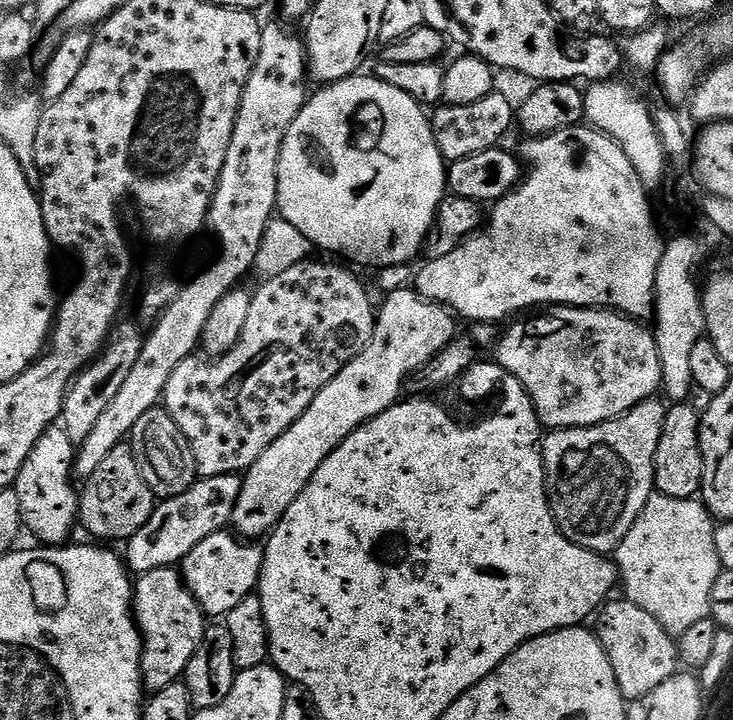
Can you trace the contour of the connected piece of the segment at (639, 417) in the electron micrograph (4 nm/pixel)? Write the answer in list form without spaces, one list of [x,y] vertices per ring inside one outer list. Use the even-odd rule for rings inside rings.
[[[653,398],[613,420],[589,428],[558,428],[543,437],[548,505],[570,542],[591,552],[615,553],[634,526],[634,518],[642,514],[642,506],[654,495],[654,454],[667,413],[665,401]]]

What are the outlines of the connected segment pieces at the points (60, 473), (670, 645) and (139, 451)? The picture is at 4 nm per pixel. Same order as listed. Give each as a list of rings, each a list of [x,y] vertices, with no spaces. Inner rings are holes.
[[[53,426],[30,450],[30,458],[22,466],[14,488],[20,493],[20,519],[23,527],[37,536],[44,546],[60,546],[69,539],[72,527],[77,527],[80,502],[77,489],[72,489],[77,449],[63,427]]]
[[[612,598],[601,607],[594,620],[594,631],[602,650],[606,650],[606,658],[610,658],[610,666],[614,670],[614,678],[618,682],[618,690],[625,701],[646,698],[650,690],[658,690],[662,682],[675,676],[681,667],[680,655],[676,652],[676,640],[658,622],[658,618],[646,614],[642,606],[633,600]]]
[[[157,406],[146,410],[130,437],[130,447],[134,458],[138,462],[138,470],[142,470],[142,478],[146,478],[146,486],[160,500],[169,500],[196,483],[198,473],[196,471],[196,459],[190,450],[190,442],[178,430],[178,422],[170,418],[170,414],[163,406]]]

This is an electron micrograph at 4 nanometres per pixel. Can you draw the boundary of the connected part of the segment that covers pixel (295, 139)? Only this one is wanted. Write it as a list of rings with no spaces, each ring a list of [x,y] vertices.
[[[357,74],[339,80],[337,84],[329,84],[321,87],[320,92],[313,91],[305,100],[298,118],[286,130],[286,138],[282,142],[282,154],[278,158],[278,194],[276,206],[279,215],[290,226],[302,230],[306,238],[317,249],[325,248],[336,256],[345,256],[353,265],[361,264],[364,268],[396,268],[399,264],[408,264],[417,255],[424,251],[424,245],[428,243],[436,223],[436,215],[440,209],[440,203],[446,199],[446,185],[448,174],[446,161],[438,150],[438,142],[434,142],[434,130],[429,113],[425,111],[413,96],[398,90],[398,86],[390,86],[386,82],[376,79],[375,75]]]

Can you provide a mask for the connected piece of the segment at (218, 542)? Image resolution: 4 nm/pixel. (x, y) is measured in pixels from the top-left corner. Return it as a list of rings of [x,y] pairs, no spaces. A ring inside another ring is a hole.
[[[225,530],[210,534],[210,538],[198,542],[198,546],[194,546],[190,554],[186,554],[182,575],[184,585],[190,590],[192,597],[200,603],[200,609],[203,610],[205,617],[227,618],[230,610],[234,610],[234,606],[238,606],[242,598],[251,596],[257,591],[263,565],[264,550],[259,543],[245,543],[231,531]]]

